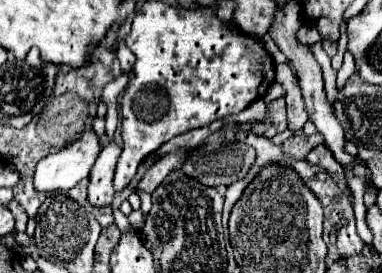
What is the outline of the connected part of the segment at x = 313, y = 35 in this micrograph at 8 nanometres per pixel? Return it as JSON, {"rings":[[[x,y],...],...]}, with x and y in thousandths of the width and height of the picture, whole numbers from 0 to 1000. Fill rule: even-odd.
{"rings":[[[796,88],[796,95],[785,95],[785,110],[775,117],[775,147],[780,147],[780,161],[806,168],[817,147],[822,147],[822,161],[827,161],[827,154],[838,154],[843,139],[822,95],[801,95],[801,88]]]}

